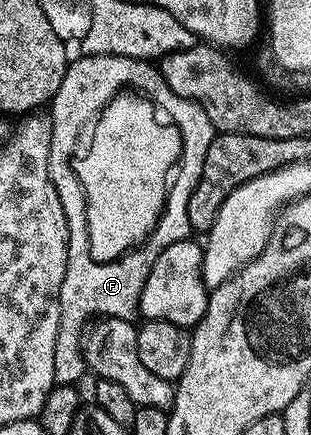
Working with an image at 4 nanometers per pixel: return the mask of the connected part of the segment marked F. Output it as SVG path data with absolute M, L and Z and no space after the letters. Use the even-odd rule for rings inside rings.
M80 55L81 58L72 59L60 75L58 84L54 87L55 99L51 102L49 117L53 124L53 144L51 157L57 167L51 171L51 183L57 188L57 196L61 200L61 208L65 208L67 217L67 267L61 280L59 289L59 313L61 325L59 328L60 339L67 340L75 334L75 318L83 318L86 314L99 314L95 316L131 316L139 308L139 297L145 288L145 280L161 252L169 248L169 244L188 241L193 231L189 220L189 200L191 199L191 182L183 182L183 190L177 190L168 184L165 188L165 210L159 213L150 231L132 244L128 249L123 249L111 259L98 260L91 250L89 233L91 225L89 219L89 200L79 185L78 174L72 166L73 156L62 152L63 138L71 137L77 130L79 119L87 119L94 124L100 124L108 102L116 95L120 88L127 82L123 72L131 65L131 78L136 89L145 95L161 111L162 117L175 126L180 132L183 150L175 167L170 173L170 181L187 174L187 178L195 178L195 170L199 170L199 158L205 158L213 137L212 127L209 125L202 108L191 98L177 96L167 86L167 80L158 69L155 70L150 61L132 61L124 55ZM79 94L87 94L79 102Z

